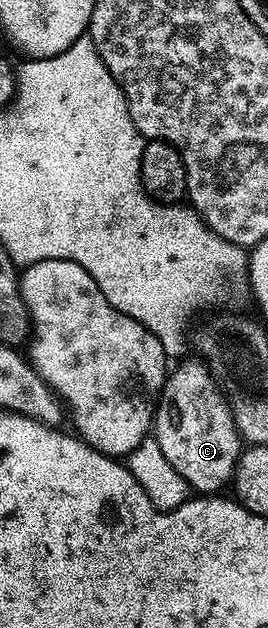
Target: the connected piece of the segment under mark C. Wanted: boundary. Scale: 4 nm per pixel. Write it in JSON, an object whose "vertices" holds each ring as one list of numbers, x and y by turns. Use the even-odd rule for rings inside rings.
{"vertices":[[180,362,176,369,167,373,164,381,164,387,160,390,158,403,154,409,154,439,158,442,158,446,162,446,162,454,166,454,170,466,174,466,174,470,178,470,178,474,182,474,182,478,186,478,189,489,196,494,216,494,221,490,220,488,228,488,232,479,232,473,236,471,236,460,240,457,242,451,242,441,236,433,236,427,232,421,232,411,229,410,225,397,218,391,217,381,214,379,211,371,207,367,204,368,200,364,184,364,188,362]]}

